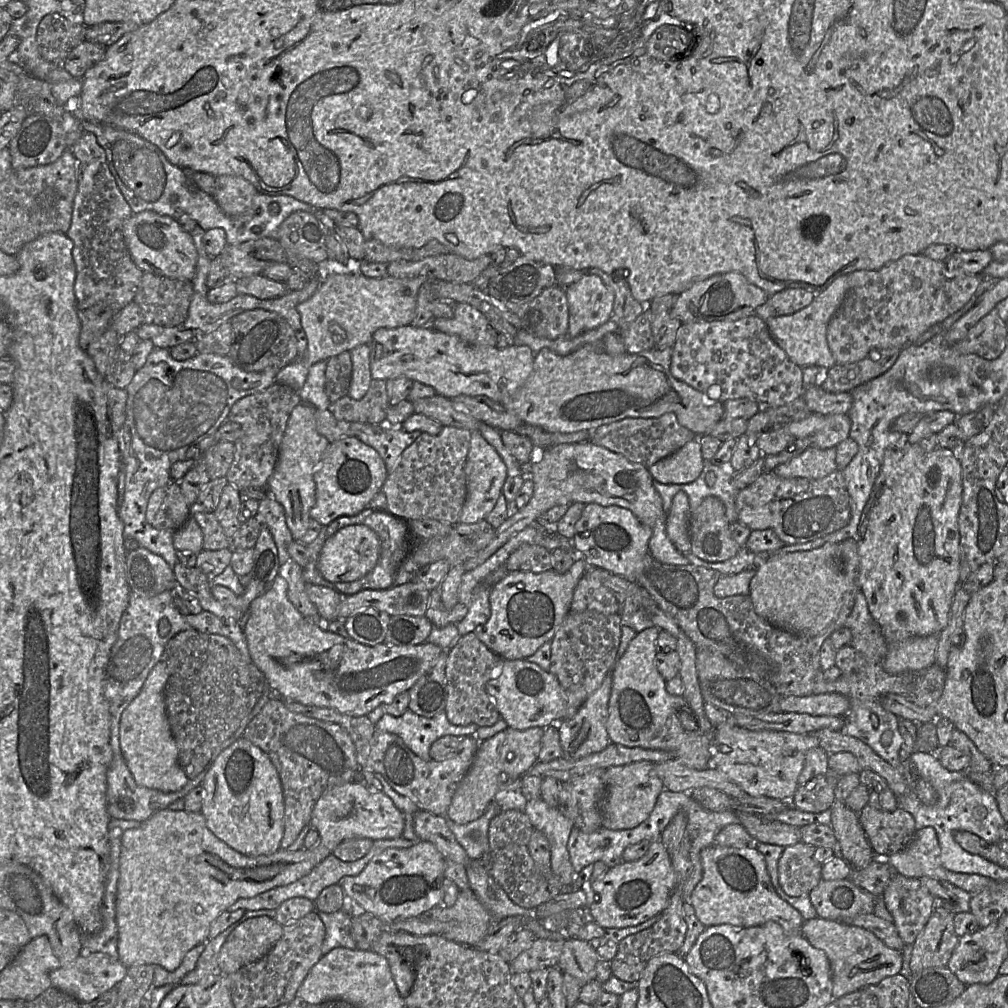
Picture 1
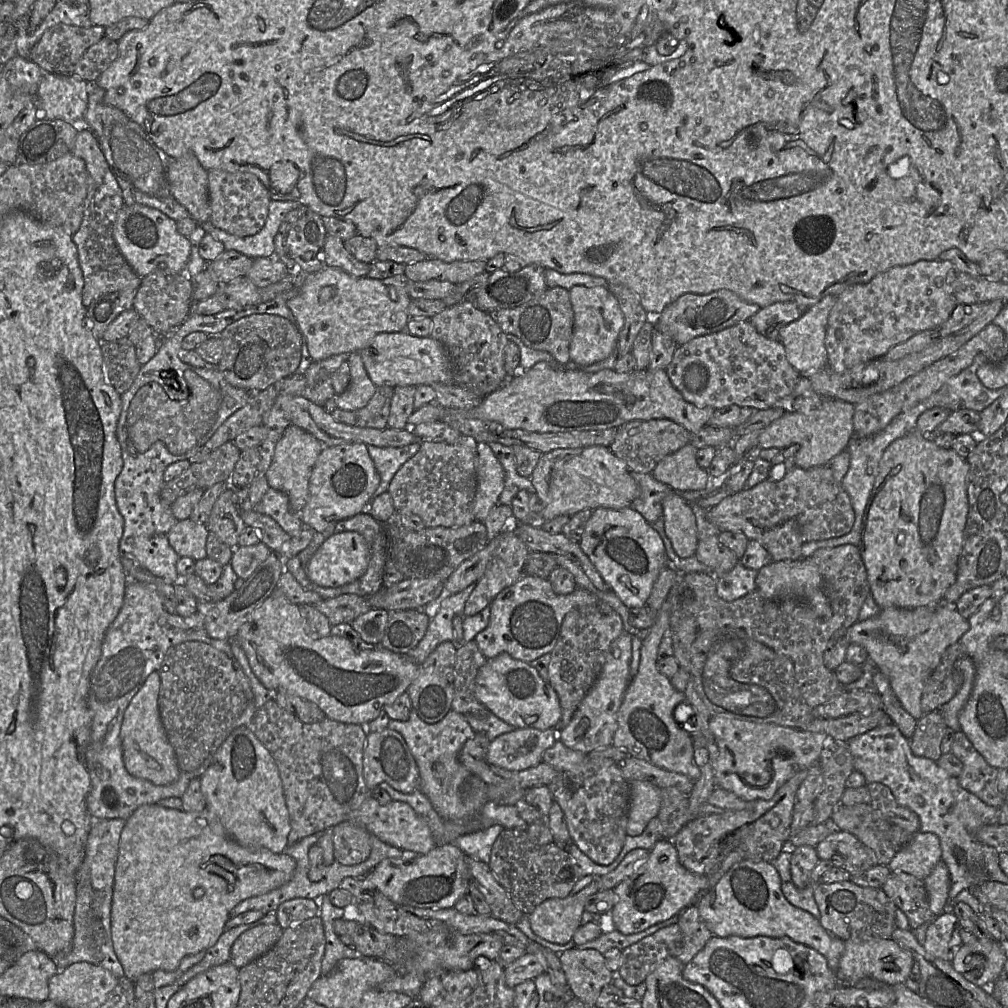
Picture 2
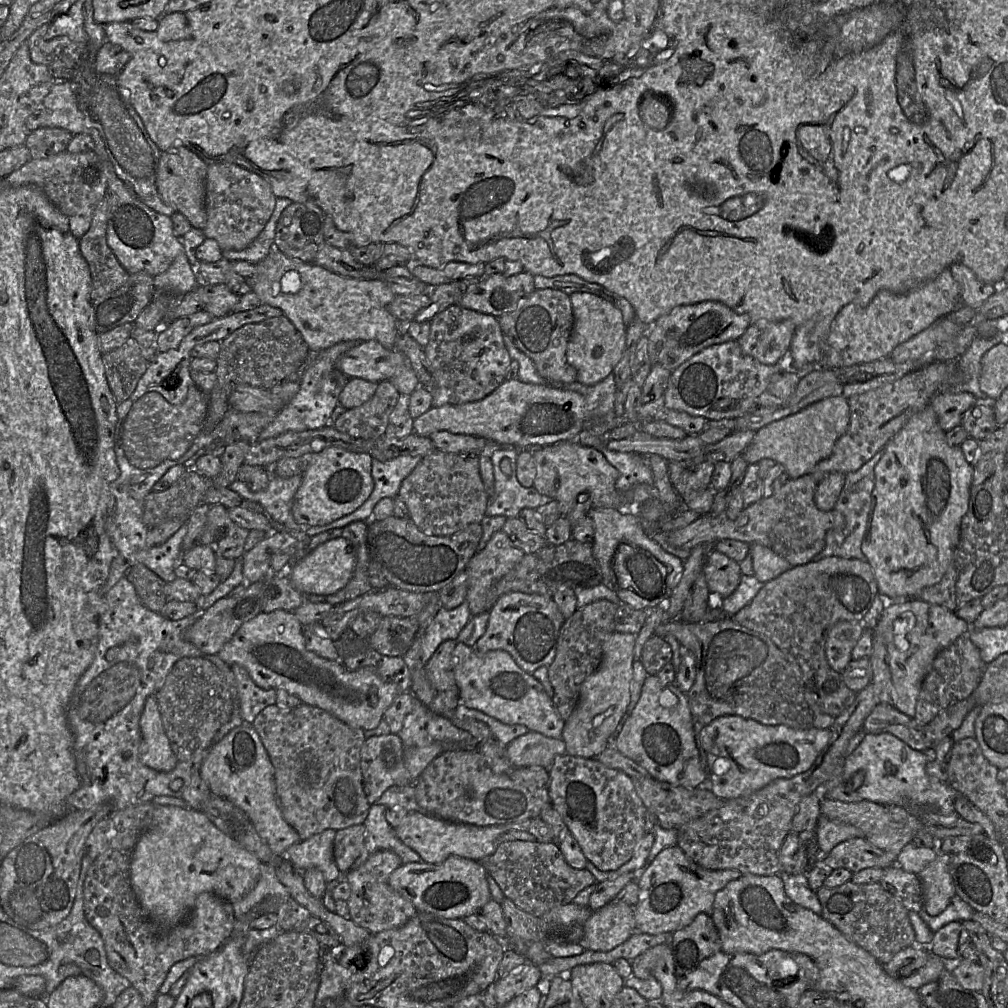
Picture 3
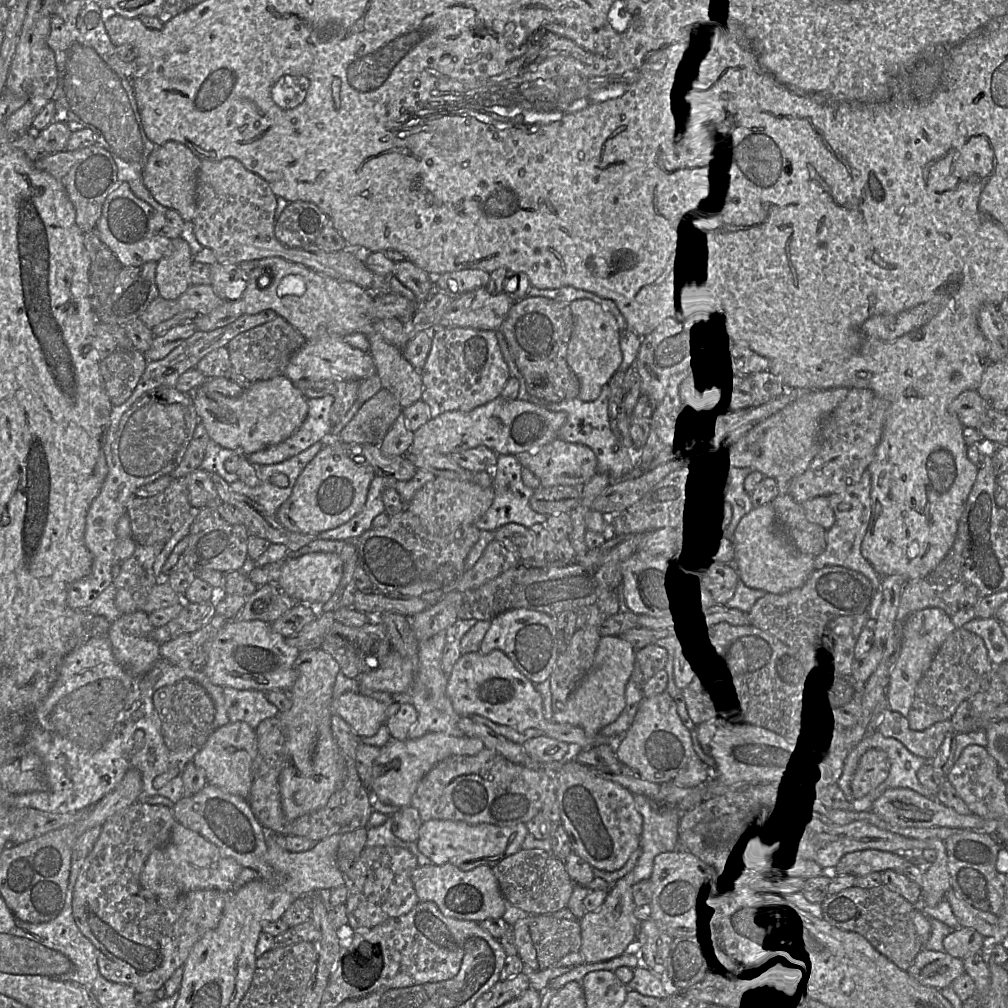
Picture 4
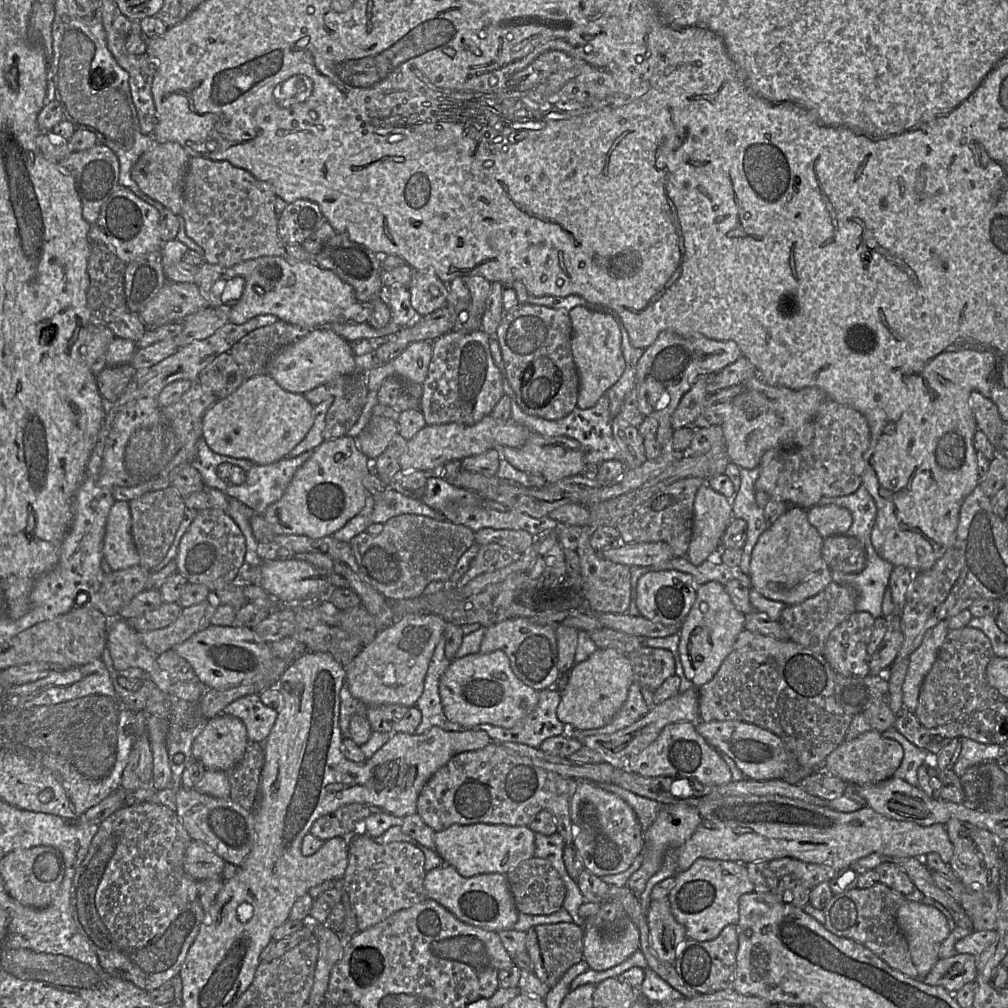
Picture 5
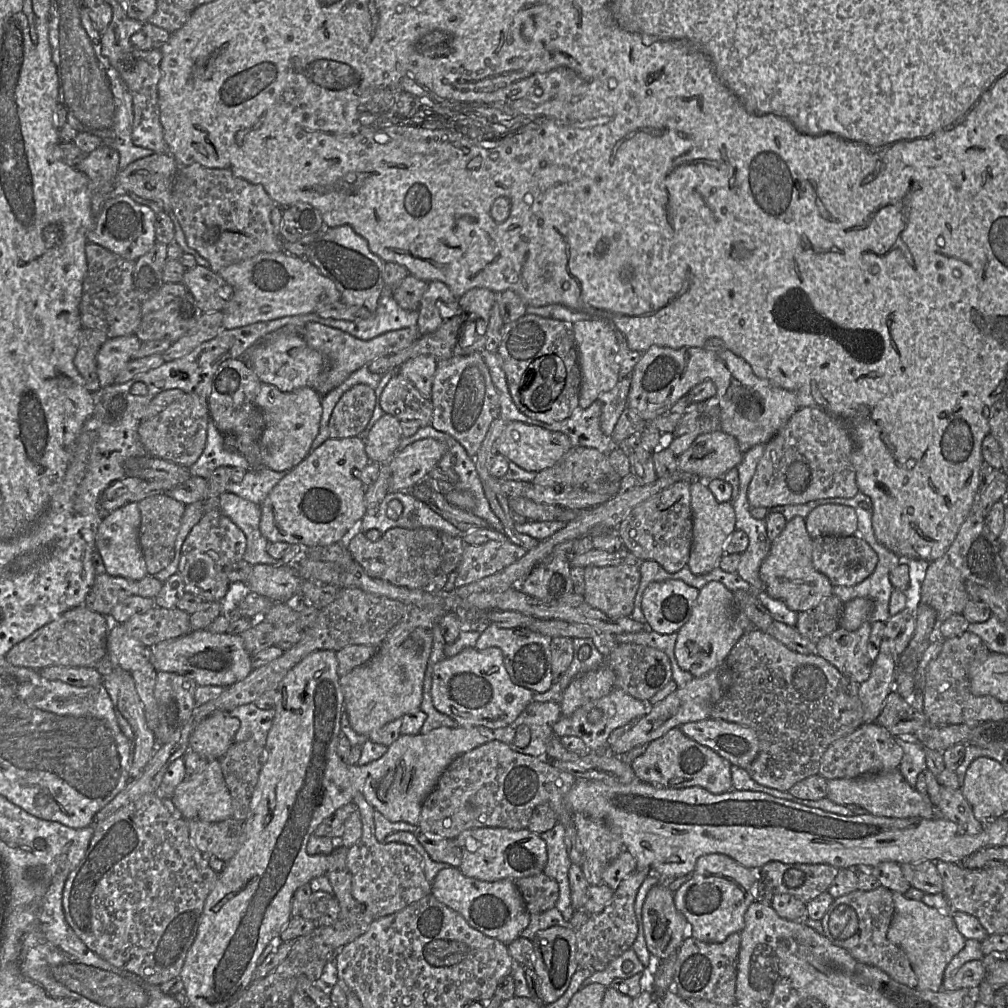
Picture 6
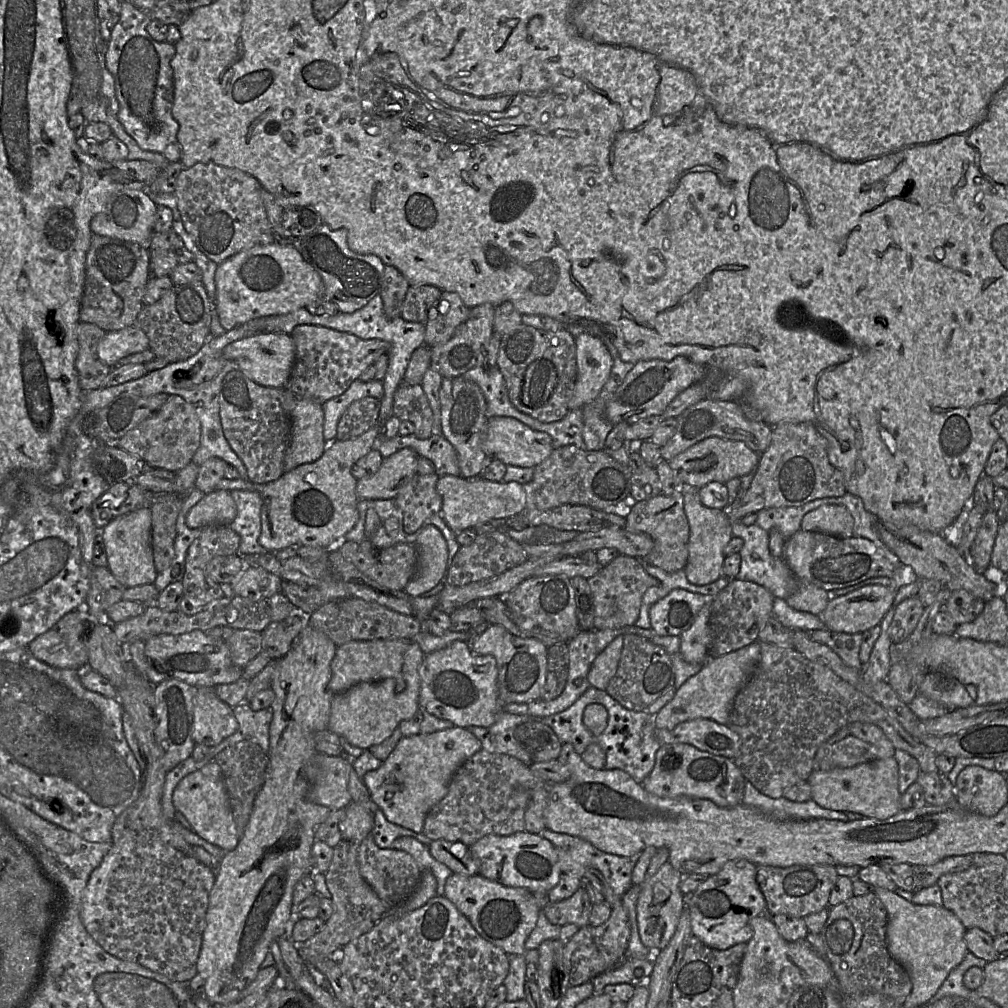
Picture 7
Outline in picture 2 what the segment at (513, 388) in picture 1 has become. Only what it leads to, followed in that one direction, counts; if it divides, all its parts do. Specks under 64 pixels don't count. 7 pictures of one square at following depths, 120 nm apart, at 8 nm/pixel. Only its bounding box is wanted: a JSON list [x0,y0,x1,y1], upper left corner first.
[358,332,453,386]

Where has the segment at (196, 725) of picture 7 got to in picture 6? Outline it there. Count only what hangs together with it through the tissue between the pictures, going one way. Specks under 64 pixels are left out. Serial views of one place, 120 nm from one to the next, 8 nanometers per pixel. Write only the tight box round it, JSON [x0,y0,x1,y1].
[189,711,240,759]

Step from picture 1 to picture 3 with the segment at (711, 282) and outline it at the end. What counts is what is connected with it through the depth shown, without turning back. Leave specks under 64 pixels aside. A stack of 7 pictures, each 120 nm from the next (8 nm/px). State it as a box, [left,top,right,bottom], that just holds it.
[648,301,751,372]

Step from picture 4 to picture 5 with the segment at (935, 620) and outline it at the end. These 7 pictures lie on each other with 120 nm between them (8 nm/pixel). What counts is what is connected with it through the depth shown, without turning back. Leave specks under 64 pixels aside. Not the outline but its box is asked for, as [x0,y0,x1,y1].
[902,620,949,714]

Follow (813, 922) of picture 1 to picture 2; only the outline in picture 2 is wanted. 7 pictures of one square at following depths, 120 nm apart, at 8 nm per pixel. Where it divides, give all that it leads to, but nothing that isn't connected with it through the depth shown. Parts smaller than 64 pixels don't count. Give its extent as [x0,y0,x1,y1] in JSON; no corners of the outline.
[836,939,915,985]

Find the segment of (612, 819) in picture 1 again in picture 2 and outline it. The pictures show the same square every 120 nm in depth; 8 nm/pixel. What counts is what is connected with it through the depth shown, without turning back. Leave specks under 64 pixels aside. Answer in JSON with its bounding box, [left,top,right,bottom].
[626,780,661,835]

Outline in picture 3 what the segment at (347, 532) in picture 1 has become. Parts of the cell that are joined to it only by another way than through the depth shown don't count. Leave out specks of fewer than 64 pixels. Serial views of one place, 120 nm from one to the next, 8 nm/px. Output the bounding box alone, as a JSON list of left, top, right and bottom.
[284,537,356,595]

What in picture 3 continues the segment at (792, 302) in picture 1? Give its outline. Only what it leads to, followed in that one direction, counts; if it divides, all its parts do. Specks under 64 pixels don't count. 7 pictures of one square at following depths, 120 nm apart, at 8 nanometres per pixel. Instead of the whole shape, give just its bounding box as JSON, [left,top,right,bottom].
[739,320,796,365]

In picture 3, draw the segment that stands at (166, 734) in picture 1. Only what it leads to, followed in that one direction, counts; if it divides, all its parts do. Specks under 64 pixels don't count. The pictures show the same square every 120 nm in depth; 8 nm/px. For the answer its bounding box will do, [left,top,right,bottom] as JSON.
[139,695,177,772]

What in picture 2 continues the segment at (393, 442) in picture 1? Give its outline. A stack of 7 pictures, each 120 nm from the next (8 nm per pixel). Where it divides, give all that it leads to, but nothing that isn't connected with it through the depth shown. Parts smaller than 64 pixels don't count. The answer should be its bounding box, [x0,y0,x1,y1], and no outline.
[367,441,420,499]

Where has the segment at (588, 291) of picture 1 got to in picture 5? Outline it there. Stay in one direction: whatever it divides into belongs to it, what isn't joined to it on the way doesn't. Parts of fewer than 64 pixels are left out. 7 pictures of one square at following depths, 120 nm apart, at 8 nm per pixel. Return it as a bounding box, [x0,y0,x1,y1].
[569,306,625,409]

